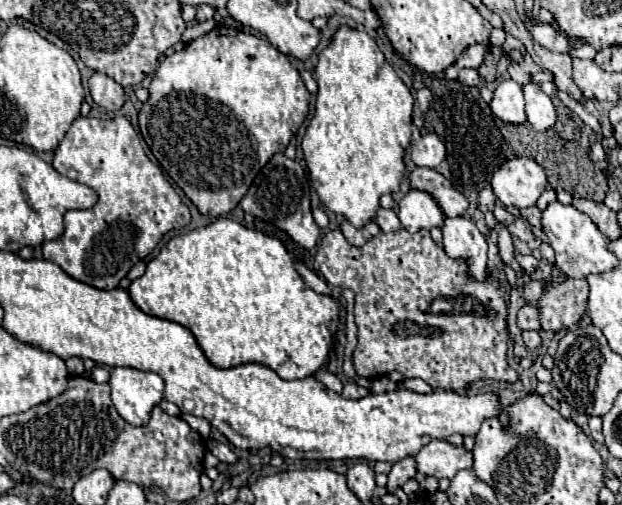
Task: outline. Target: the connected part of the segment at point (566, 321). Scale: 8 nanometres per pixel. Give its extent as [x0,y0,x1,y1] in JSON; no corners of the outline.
[520,277,588,331]

